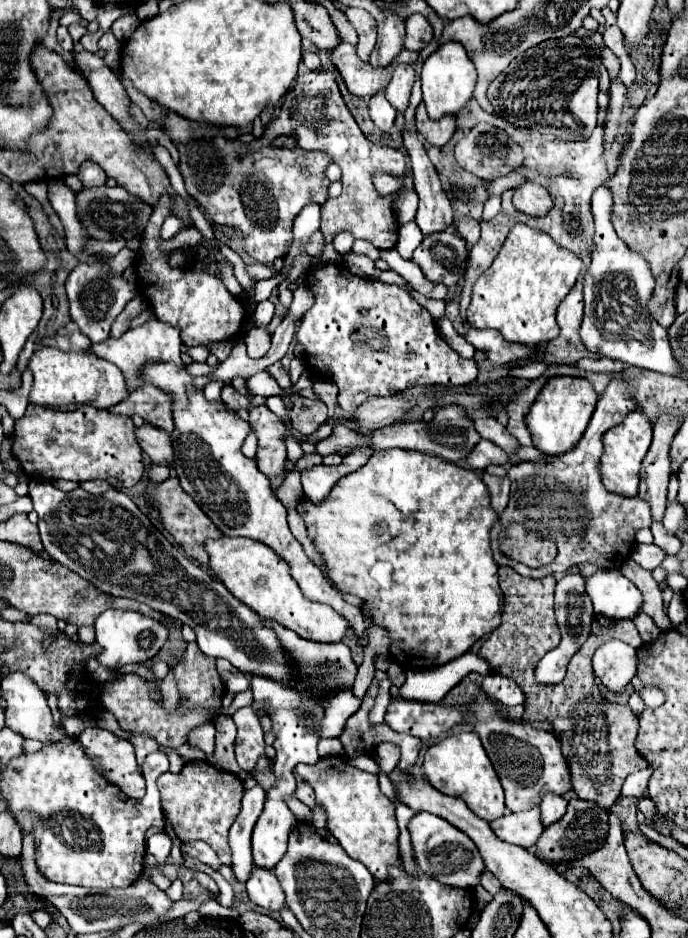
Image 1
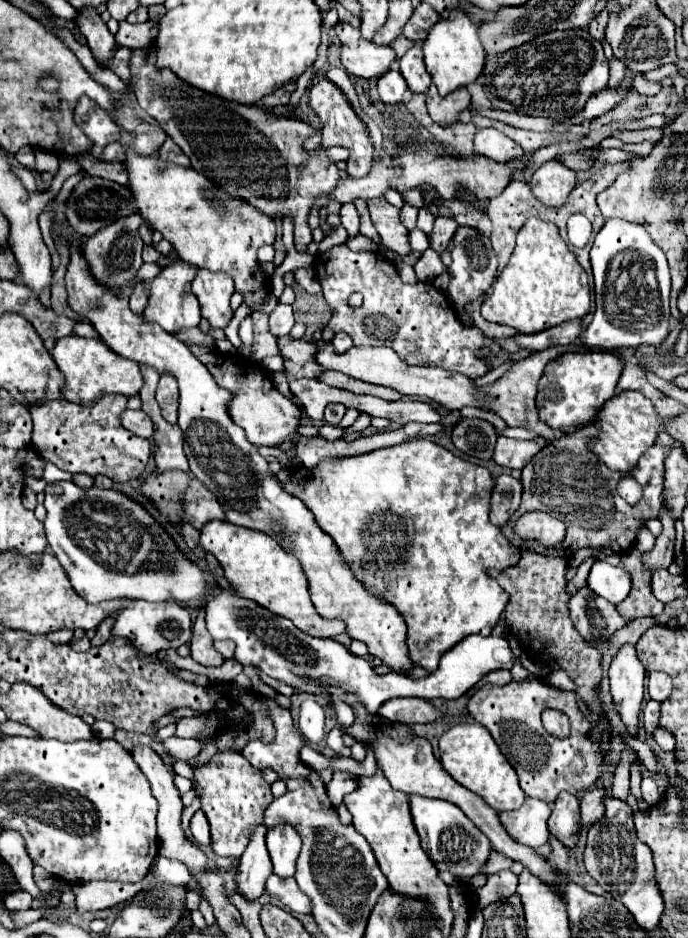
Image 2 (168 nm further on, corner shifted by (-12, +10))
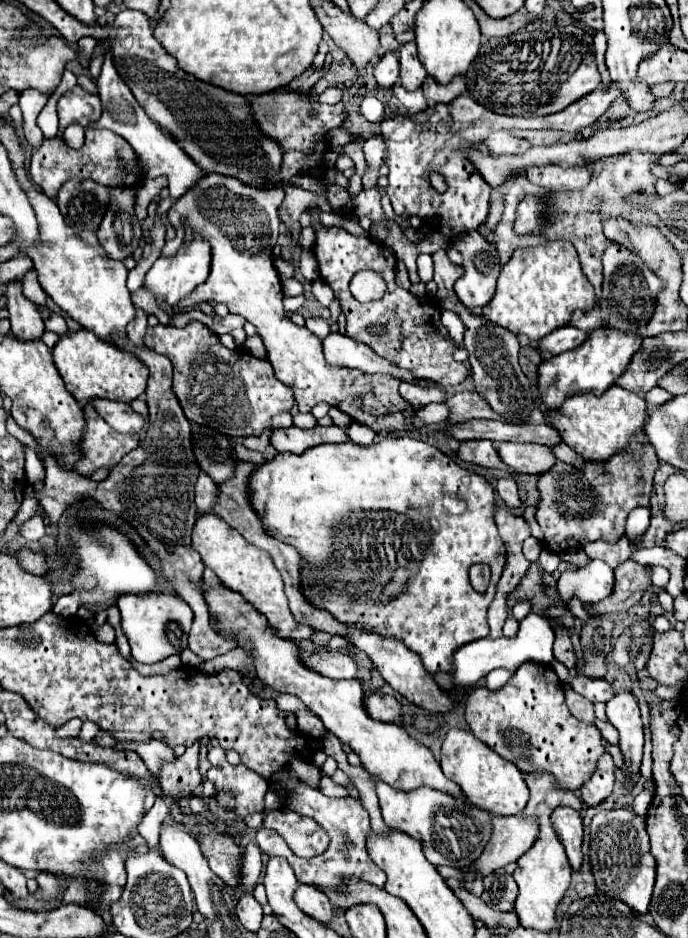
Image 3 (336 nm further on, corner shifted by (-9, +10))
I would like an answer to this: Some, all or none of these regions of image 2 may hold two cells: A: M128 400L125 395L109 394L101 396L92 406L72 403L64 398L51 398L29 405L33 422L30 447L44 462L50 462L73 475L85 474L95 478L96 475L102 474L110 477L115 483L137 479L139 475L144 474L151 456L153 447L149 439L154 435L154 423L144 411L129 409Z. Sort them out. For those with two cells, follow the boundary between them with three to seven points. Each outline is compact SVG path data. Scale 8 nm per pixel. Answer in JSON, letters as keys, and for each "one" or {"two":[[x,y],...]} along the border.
{"A":{"two":[[128,409],[120,416],[121,424],[133,433],[148,440]]}}

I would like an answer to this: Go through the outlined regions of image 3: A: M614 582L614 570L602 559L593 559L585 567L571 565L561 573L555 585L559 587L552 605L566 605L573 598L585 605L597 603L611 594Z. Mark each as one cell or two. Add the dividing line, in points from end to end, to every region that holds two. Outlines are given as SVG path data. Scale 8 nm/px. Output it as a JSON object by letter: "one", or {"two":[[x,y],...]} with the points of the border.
{"A":"one"}

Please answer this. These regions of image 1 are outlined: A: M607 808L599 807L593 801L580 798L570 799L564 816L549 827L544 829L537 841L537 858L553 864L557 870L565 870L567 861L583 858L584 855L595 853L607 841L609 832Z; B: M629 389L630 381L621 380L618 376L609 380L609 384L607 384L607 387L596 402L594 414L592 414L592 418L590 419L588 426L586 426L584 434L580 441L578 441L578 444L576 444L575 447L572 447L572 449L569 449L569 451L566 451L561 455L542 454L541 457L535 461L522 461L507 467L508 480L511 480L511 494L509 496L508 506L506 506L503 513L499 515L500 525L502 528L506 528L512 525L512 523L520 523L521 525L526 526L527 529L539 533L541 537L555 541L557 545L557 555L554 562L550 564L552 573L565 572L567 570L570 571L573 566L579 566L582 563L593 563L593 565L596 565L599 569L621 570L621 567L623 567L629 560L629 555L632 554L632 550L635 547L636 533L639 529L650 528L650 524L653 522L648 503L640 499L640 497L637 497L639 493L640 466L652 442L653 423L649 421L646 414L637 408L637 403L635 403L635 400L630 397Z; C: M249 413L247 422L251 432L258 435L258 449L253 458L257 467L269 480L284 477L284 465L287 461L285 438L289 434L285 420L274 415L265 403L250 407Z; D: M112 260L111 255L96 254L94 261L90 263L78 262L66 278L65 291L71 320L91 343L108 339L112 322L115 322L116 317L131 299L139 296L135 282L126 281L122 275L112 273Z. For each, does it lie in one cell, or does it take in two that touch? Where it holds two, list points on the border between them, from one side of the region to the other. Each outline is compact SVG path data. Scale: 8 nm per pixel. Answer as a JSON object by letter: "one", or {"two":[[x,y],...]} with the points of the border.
{"A":"one","B":{"two":[[637,409],[601,437],[599,456],[599,476],[603,485],[622,496],[636,496]]},"C":"one","D":"one"}

